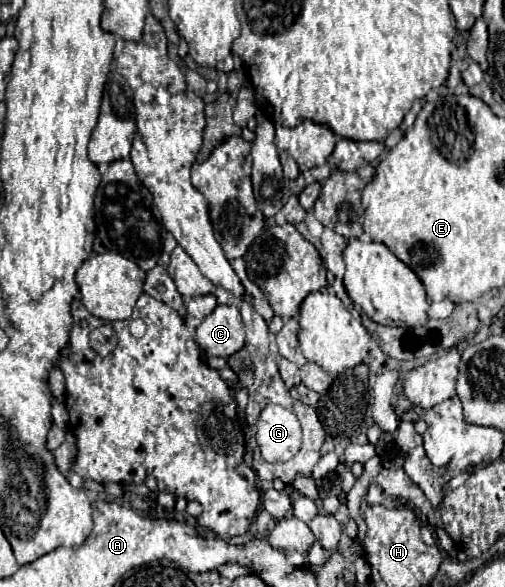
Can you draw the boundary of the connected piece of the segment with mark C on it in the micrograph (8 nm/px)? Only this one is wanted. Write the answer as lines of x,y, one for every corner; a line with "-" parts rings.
217,304
215,310
195,328
195,342
207,356
227,358
243,348
245,338
241,330
241,316
235,306

